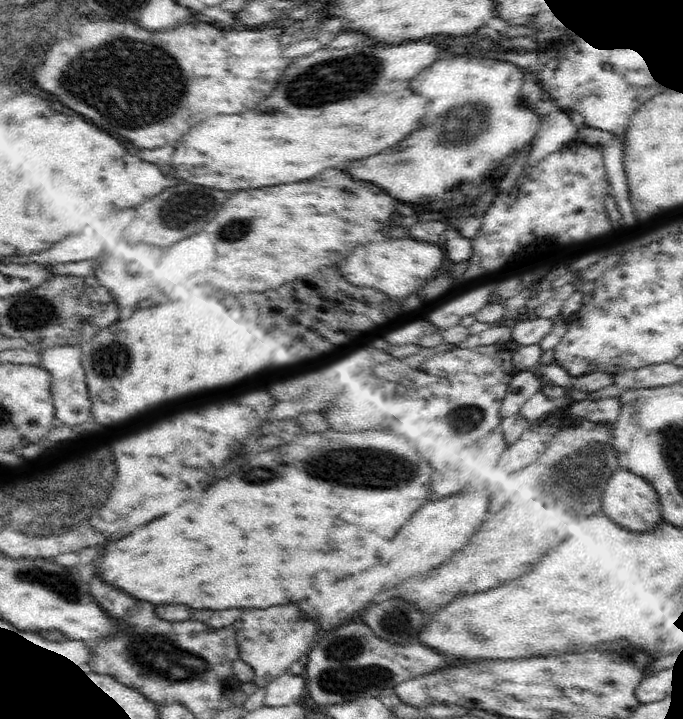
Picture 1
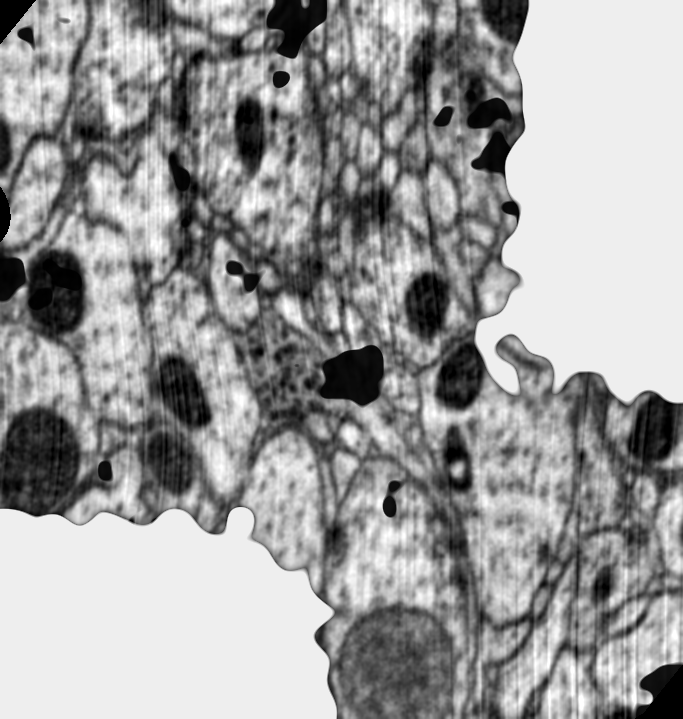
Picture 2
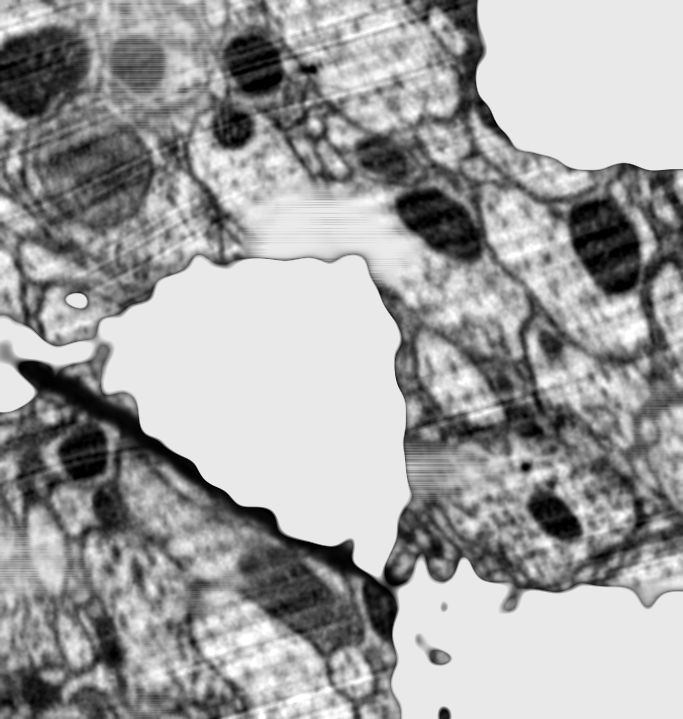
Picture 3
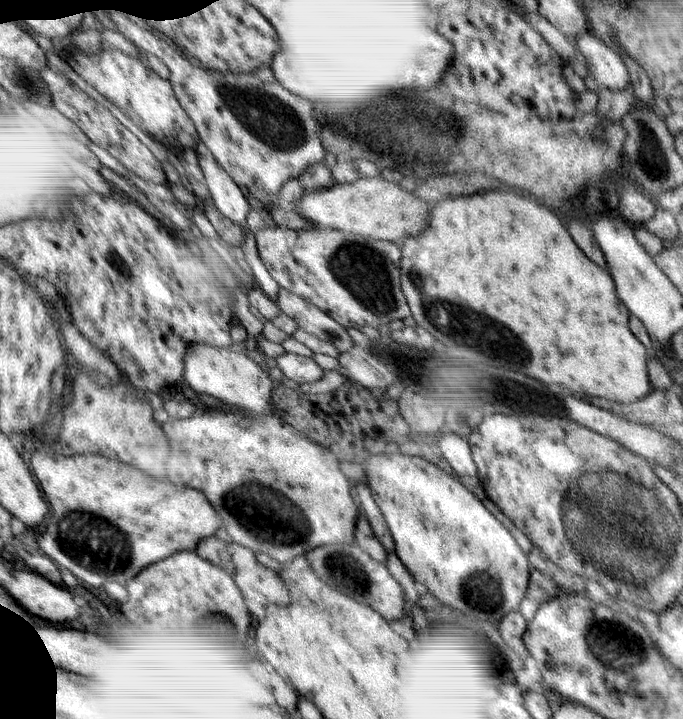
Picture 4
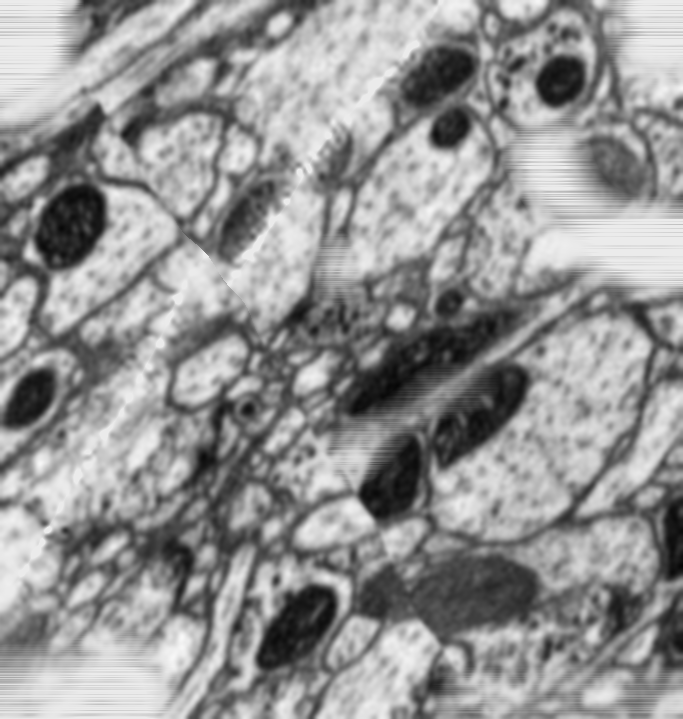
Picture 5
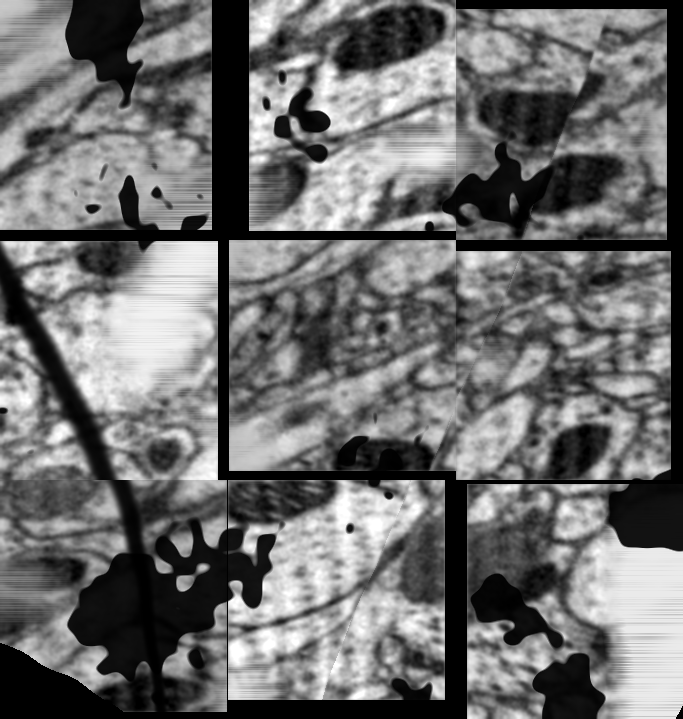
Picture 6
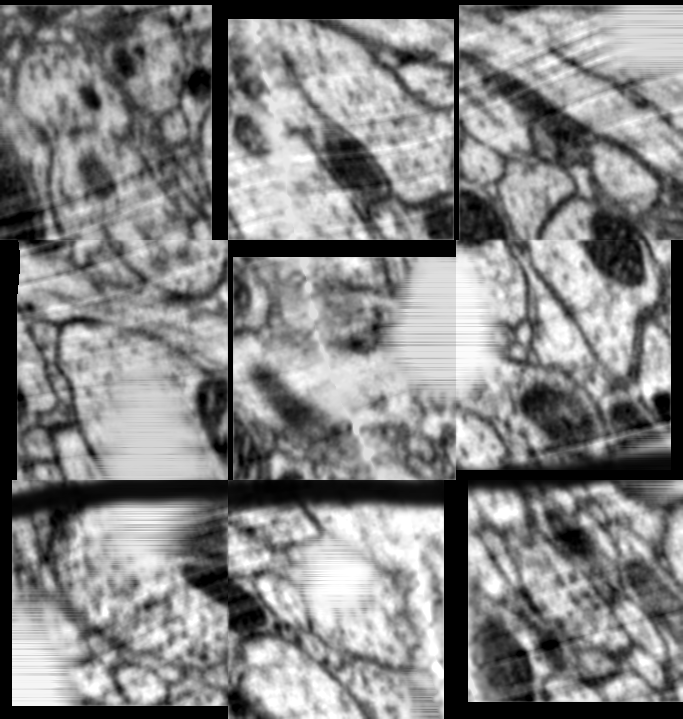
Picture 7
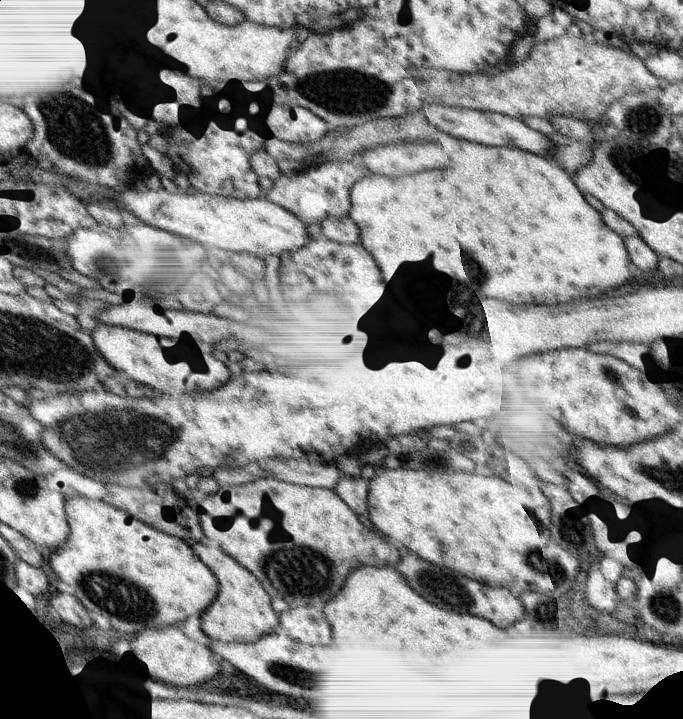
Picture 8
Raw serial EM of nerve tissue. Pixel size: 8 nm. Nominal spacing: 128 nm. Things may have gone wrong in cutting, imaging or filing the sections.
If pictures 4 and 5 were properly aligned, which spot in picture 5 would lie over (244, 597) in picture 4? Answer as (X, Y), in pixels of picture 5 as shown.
(226, 145)

